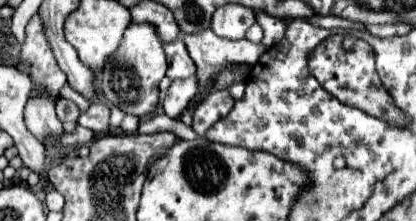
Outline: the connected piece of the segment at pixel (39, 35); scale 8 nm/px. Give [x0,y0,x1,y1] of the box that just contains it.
[20,16,66,104]

